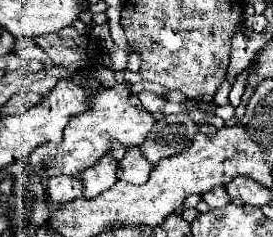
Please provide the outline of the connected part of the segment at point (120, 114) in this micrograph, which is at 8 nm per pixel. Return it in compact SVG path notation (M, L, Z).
M117 83L111 89L103 89L103 95L95 99L95 107L91 111L85 111L83 115L77 115L71 119L65 131L63 143L43 143L43 147L37 147L29 155L29 163L33 171L49 179L53 175L75 175L91 167L99 157L103 157L109 151L109 139L121 141L125 147L129 145L141 145L151 129L157 127L157 119L151 117L151 113L143 105L131 105L133 91L129 89L129 83Z

